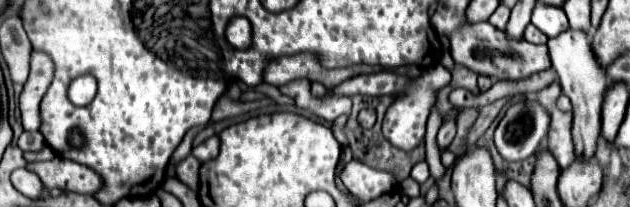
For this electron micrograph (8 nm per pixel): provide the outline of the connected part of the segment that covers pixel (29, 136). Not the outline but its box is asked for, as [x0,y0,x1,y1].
[18,132,46,152]

